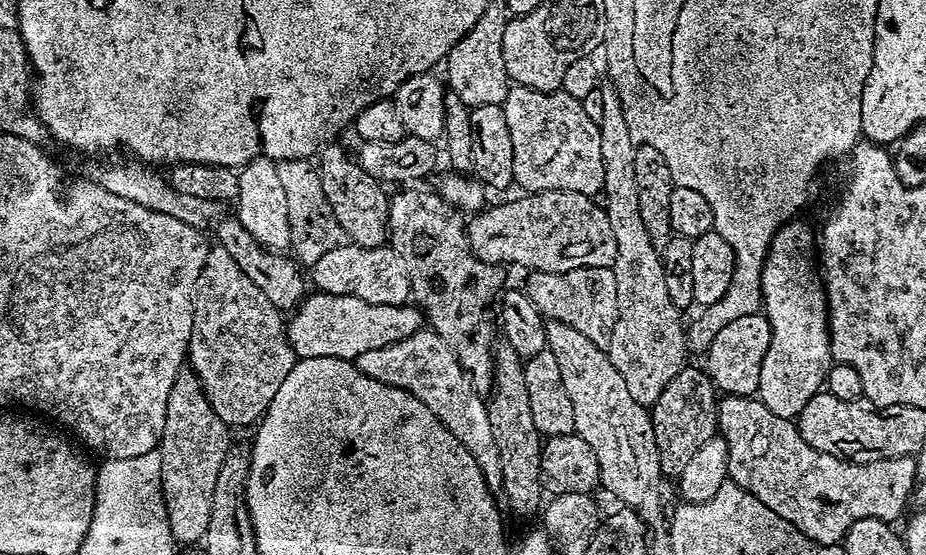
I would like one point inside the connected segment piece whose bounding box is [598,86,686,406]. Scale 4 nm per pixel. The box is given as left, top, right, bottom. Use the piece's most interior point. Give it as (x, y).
(647, 346)

